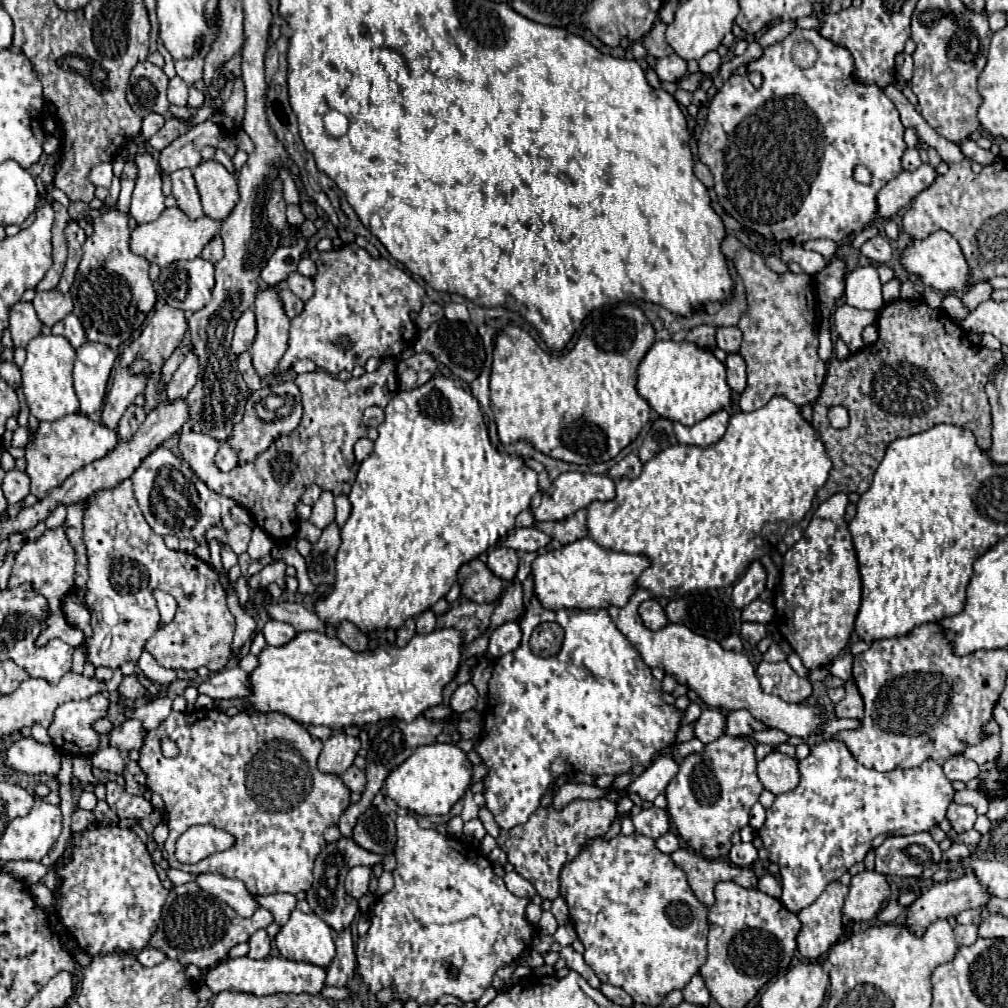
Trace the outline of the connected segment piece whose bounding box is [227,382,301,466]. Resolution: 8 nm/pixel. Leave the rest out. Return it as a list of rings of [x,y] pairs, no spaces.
[[[293,382],[265,386],[249,396],[243,420],[235,424],[235,430],[231,430],[231,438],[227,438],[227,444],[237,452],[237,464],[243,466],[247,462],[253,462],[259,454],[263,454],[277,438],[291,434],[299,426],[299,422],[301,422],[299,388]]]

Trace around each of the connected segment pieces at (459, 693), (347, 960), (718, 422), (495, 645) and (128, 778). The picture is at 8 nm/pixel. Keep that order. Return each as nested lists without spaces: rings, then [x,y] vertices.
[[[467,682],[467,684],[461,684],[453,692],[453,698],[451,698],[449,706],[451,706],[451,710],[455,714],[463,714],[463,712],[475,708],[475,704],[477,704],[477,690],[475,690],[475,686],[471,682]]]
[[[349,928],[335,932],[335,946],[337,946],[337,954],[327,966],[325,984],[341,988],[355,972],[355,946],[353,946],[353,936]]]
[[[719,410],[693,426],[683,426],[683,424],[675,422],[673,428],[675,428],[675,436],[681,444],[711,446],[725,434],[727,422],[729,422],[729,414],[725,410]]]
[[[505,622],[499,628],[495,628],[489,636],[489,656],[501,658],[507,652],[515,650],[521,642],[521,628],[517,622]]]
[[[126,768],[123,771],[123,777],[126,782],[125,789],[130,794],[142,796],[142,794],[146,791],[146,786],[137,783]]]

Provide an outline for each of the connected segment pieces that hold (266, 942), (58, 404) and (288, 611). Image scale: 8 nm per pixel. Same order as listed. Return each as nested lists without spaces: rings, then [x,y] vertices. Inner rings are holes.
[[[255,932],[249,938],[249,958],[265,958],[269,954],[271,948],[271,940],[267,936],[267,932]]]
[[[35,336],[29,344],[27,344],[27,360],[21,366],[21,374],[23,374],[23,392],[25,392],[25,400],[29,404],[31,414],[37,420],[57,420],[65,414],[75,414],[79,412],[79,400],[77,394],[73,390],[73,362],[75,362],[75,350],[73,346],[67,342],[67,338],[63,336]]]
[[[269,594],[265,596],[265,600],[269,602],[267,606],[267,612],[271,614],[273,620],[279,620],[279,622],[287,622],[291,624],[297,632],[303,632],[303,630],[313,630],[313,632],[325,632],[327,630],[327,624],[311,610],[307,610],[303,604],[297,604],[297,602],[277,602],[277,604],[271,604],[269,600]]]

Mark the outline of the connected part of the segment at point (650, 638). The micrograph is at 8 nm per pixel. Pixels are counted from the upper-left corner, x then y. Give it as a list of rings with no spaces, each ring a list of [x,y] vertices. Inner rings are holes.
[[[639,588],[627,606],[607,608],[615,626],[639,650],[639,654],[643,656],[647,666],[661,668],[665,674],[673,676],[679,684],[685,684],[689,690],[697,692],[701,702],[709,708],[723,708],[723,710],[745,708],[751,714],[755,714],[755,718],[763,718],[763,722],[767,722],[767,728],[777,728],[777,730],[785,732],[787,736],[809,738],[813,734],[823,734],[825,720],[827,720],[825,708],[819,704],[817,706],[791,704],[791,702],[781,700],[779,696],[765,694],[759,686],[753,664],[749,662],[749,658],[743,652],[723,650],[719,646],[719,642],[709,640],[705,636],[699,636],[699,634],[691,632],[689,628],[677,626],[677,624],[669,624],[657,632],[647,630],[641,624],[637,608],[639,608],[640,603],[651,598],[652,595],[647,588]]]

